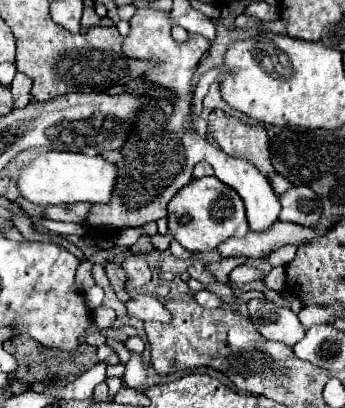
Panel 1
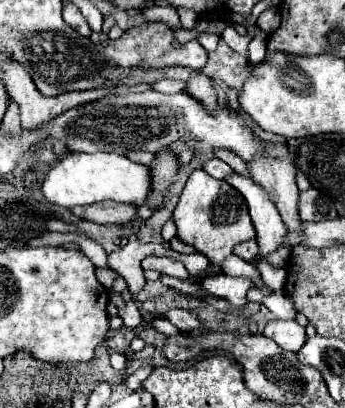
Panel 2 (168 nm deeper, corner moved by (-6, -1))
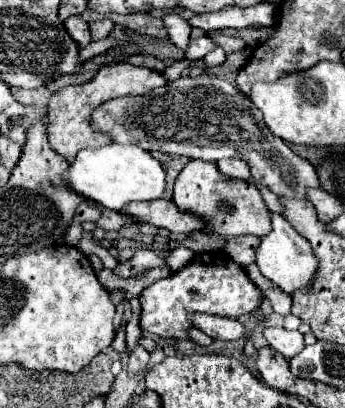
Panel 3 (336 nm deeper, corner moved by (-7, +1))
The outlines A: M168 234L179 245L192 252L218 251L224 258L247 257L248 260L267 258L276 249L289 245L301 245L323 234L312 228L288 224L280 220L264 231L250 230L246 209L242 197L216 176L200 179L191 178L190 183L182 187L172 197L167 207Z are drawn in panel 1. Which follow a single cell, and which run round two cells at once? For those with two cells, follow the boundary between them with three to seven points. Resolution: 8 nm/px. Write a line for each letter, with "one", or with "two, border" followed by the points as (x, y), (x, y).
A: two, border (249, 230), (241, 236), (225, 238), (216, 248)

